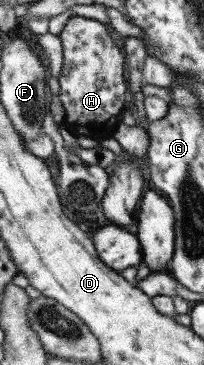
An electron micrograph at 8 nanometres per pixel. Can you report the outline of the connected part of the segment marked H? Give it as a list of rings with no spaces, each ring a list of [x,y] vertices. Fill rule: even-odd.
[[[71,16],[59,35],[63,47],[63,66],[59,77],[59,98],[65,109],[63,124],[66,129],[75,136],[91,137],[98,143],[107,137],[113,137],[113,131],[121,123],[122,114],[127,109],[125,103],[128,82],[125,81],[126,59],[121,54],[121,48],[117,47],[107,31],[107,27],[96,21],[82,16]]]

